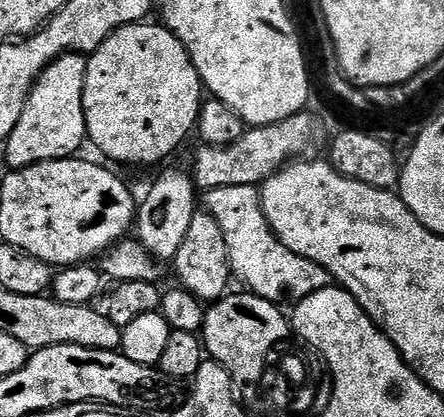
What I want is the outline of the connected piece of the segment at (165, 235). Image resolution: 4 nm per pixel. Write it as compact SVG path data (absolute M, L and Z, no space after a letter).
M169 169L163 172L148 191L144 201L137 209L135 231L137 238L156 259L160 261L174 260L177 250L185 239L186 231L190 228L195 212L199 209L199 197L194 178L190 172L179 169Z

